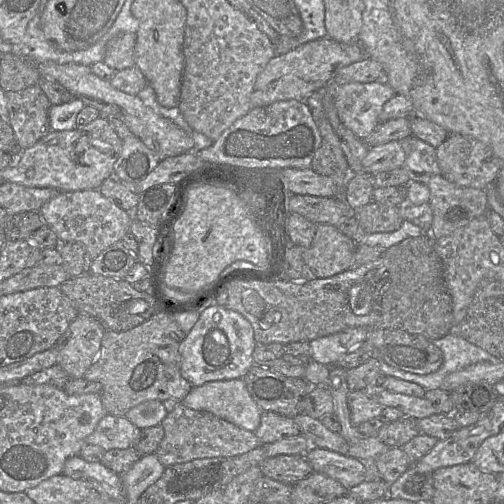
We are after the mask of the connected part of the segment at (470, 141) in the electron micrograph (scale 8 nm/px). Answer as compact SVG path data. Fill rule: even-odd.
M450 133L445 141L436 148L436 157L441 175L445 179L459 186L483 190L495 181L502 165L501 159L490 146L482 141L457 133Z

